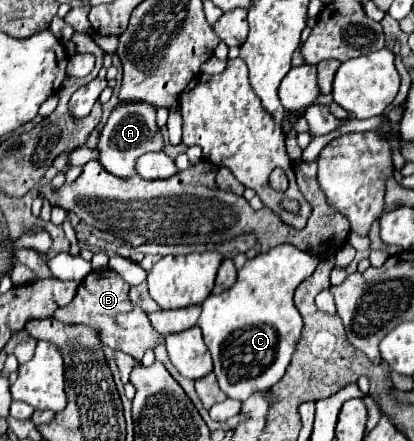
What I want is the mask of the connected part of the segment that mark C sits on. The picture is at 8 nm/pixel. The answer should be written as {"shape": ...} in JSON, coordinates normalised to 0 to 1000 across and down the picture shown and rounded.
{"shape":[[[684,551],[659,560],[650,574],[626,574],[621,583],[601,587],[577,615],[577,633],[558,655],[529,669],[505,669],[495,678],[495,687],[486,692],[490,705],[481,719],[481,741],[490,751],[495,782],[514,805],[514,846],[524,850],[524,868],[548,900],[592,909],[616,887],[659,878],[688,850],[688,837],[703,823],[732,751],[732,719],[717,710],[722,701],[708,687],[708,664],[717,646],[761,615],[766,596],[771,592],[756,578],[717,565],[713,556]]]}

